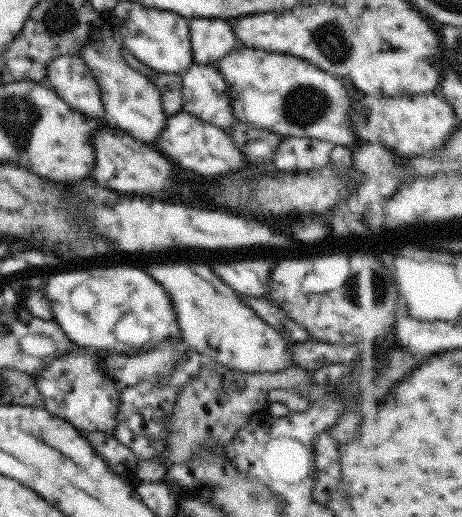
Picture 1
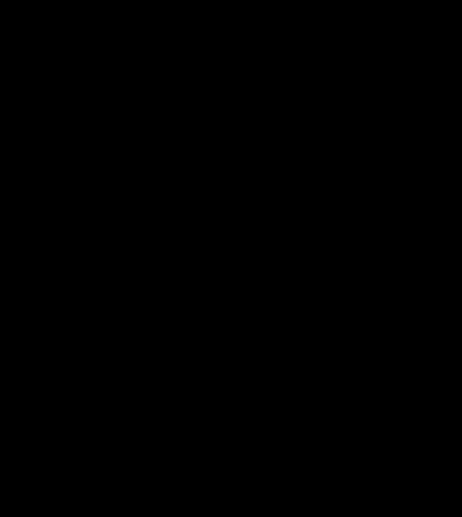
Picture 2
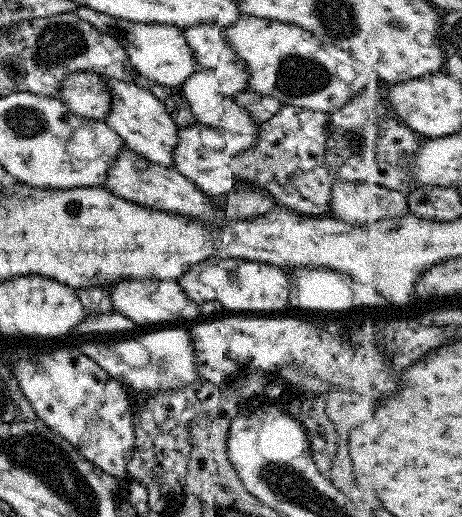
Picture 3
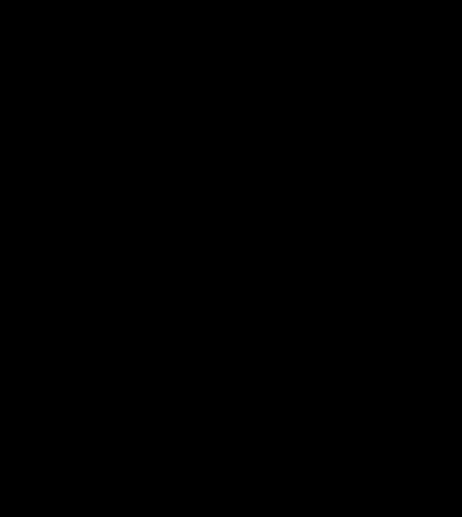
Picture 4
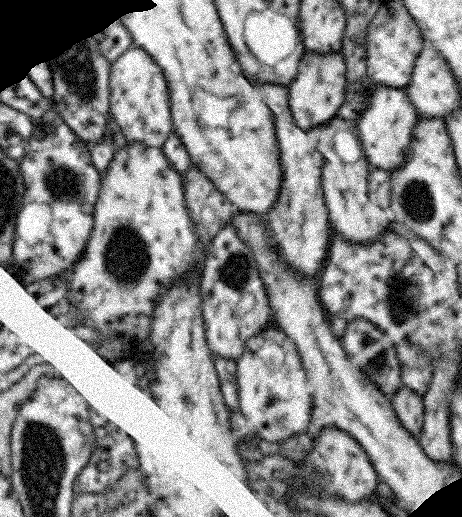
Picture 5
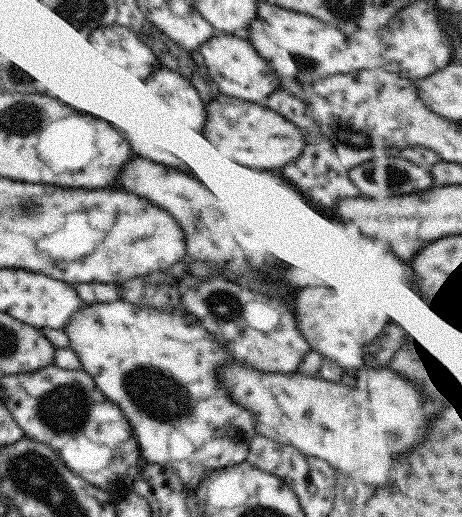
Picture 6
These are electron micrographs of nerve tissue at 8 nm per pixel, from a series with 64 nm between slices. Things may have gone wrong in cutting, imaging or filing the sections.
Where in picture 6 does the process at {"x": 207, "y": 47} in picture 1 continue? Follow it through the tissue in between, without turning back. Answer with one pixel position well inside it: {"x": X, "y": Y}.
{"x": 224, "y": 7}

